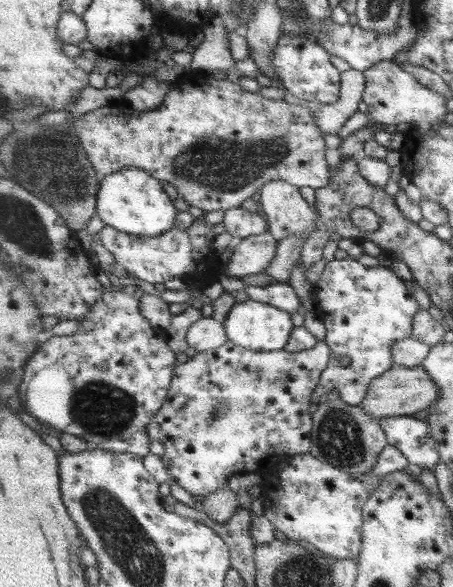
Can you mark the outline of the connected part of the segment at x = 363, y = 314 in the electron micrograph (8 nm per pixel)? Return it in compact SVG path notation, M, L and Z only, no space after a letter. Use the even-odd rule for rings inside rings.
M352 258L326 263L313 291L315 312L325 324L325 341L333 352L333 360L318 383L318 394L325 397L330 390L337 390L340 399L358 406L368 394L370 380L381 377L395 365L394 344L413 336L413 324L421 304L390 266L368 267ZM340 357L350 358L350 365L341 365Z

